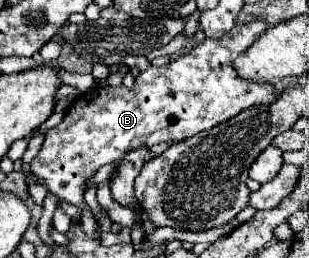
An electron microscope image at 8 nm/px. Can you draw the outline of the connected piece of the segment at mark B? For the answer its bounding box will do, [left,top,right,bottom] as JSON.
[31,23,275,233]

